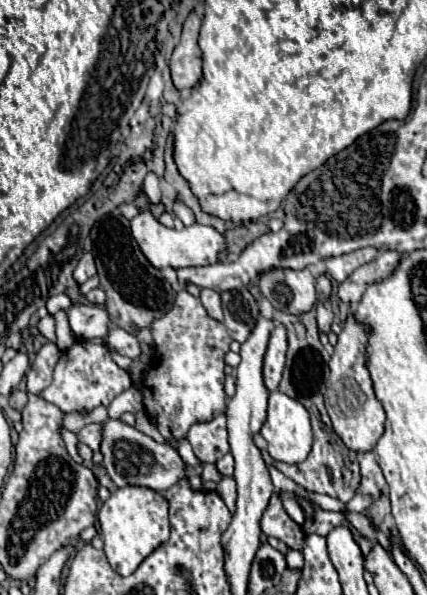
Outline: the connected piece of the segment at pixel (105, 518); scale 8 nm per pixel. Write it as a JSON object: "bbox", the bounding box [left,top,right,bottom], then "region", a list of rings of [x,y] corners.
{"bbox":[97,485,169,577],"region":[[[129,485],[113,491],[111,497],[101,505],[97,517],[109,565],[123,577],[131,575],[153,549],[169,539],[167,499],[147,487]]]}

